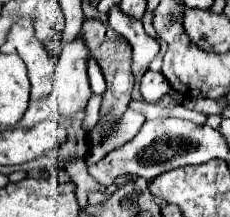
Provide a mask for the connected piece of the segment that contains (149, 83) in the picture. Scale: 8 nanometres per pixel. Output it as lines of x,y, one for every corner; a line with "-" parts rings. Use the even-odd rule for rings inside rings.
146,71
146,75
142,77
142,85
140,85
142,95
146,97
146,103
156,103
162,95
166,95
170,91
170,85
166,83
166,77
162,73
156,71

